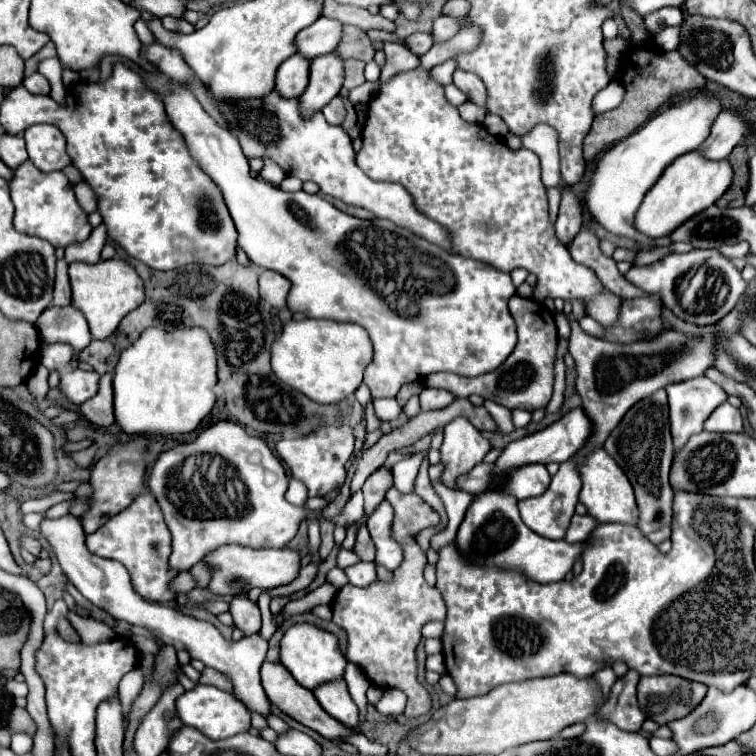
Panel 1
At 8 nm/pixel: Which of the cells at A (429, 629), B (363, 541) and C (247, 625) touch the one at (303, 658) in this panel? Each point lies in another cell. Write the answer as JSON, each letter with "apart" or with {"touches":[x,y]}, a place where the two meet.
{"A":"apart","B":"apart","C":"apart"}

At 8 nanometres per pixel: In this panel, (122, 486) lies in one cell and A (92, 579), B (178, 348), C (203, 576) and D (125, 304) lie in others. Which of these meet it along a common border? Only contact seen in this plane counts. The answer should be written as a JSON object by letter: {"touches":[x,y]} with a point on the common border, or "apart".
{"A":{"touches":[82,527]},"B":{"touches":[141,435]},"C":"apart","D":"apart"}

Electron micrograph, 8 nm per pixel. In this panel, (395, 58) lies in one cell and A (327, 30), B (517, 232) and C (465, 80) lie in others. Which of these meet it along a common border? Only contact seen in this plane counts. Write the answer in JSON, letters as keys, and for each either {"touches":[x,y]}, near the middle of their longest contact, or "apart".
{"A":"apart","B":{"touches":[399,73]},"C":"apart"}

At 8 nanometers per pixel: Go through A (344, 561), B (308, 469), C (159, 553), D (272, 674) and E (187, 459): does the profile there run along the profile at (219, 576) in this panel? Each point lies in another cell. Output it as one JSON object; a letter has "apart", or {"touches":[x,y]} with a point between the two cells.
{"A":"apart","B":"apart","C":"apart","D":"apart","E":{"touches":[243,545]}}

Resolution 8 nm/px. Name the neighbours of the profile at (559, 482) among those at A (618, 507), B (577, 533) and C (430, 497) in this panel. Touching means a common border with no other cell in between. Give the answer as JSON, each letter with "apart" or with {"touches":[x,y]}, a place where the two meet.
{"A":{"touches":[580,479]},"B":{"touches":[569,525]},"C":"apart"}

